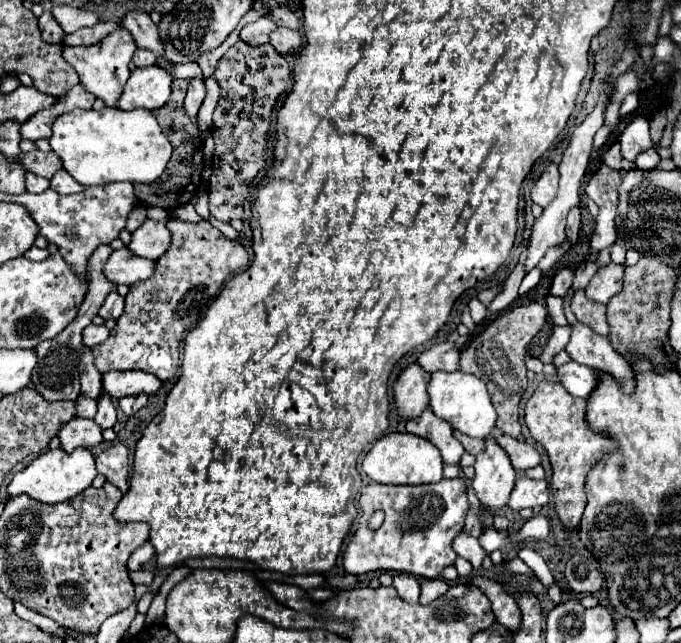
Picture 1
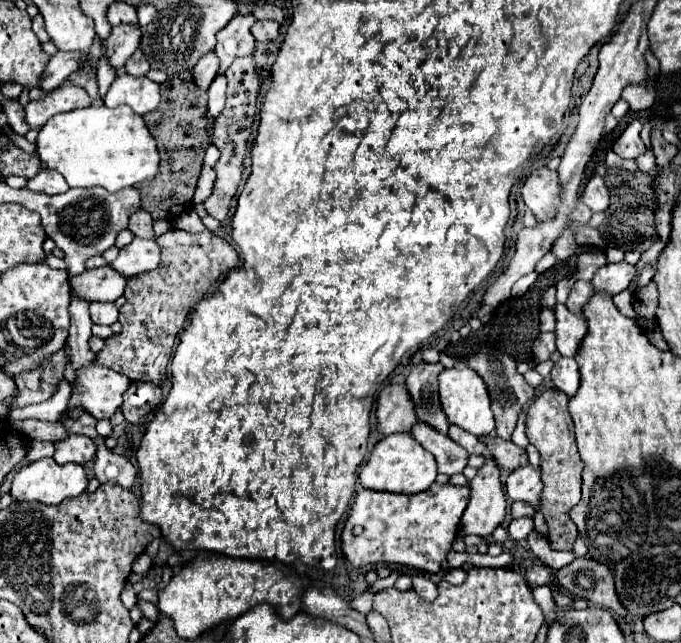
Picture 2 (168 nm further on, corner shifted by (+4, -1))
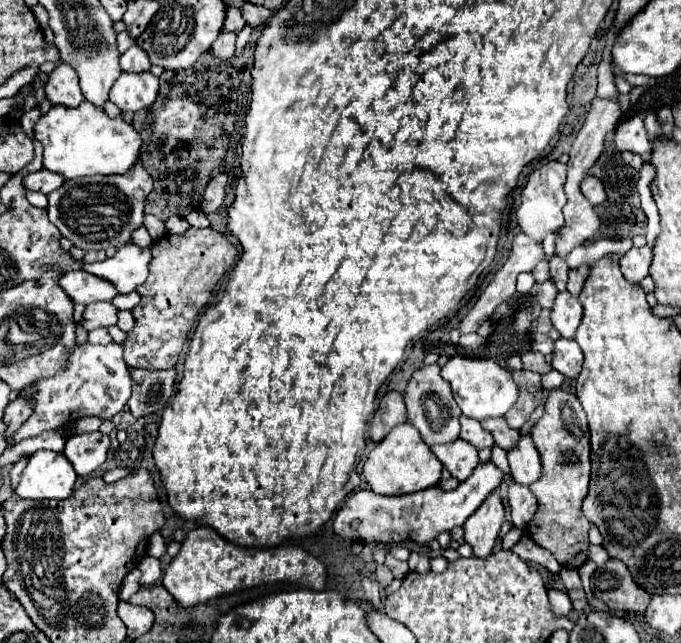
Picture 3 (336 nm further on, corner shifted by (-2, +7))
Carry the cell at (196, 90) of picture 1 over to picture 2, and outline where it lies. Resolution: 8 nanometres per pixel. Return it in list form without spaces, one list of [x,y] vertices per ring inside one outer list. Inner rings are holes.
[[[214,53],[204,55],[204,59],[200,59],[200,63],[196,63],[196,67],[192,67],[194,83],[200,91],[206,91],[210,87],[216,73],[218,73],[218,59]]]

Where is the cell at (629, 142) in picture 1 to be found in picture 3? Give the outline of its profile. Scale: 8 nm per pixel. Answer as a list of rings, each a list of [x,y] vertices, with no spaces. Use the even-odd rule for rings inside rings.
[[[640,115],[630,117],[616,127],[614,143],[616,143],[618,151],[632,151],[632,153],[642,155],[644,159],[648,159],[650,151],[652,151],[652,141],[646,135]]]

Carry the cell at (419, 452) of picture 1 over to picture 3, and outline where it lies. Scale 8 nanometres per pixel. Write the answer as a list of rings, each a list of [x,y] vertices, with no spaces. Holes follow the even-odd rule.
[[[410,423],[396,425],[384,439],[378,443],[364,463],[364,477],[370,489],[378,495],[408,495],[428,487],[434,487],[440,481],[442,473],[440,459],[430,451],[430,447],[422,441],[416,427]]]

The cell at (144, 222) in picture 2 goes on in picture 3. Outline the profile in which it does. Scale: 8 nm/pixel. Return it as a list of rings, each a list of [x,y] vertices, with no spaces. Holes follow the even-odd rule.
[[[146,215],[146,217],[144,217],[144,227],[148,229],[148,233],[152,235],[152,239],[154,239],[154,241],[156,241],[156,239],[160,239],[160,237],[166,233],[164,223],[162,223],[158,217],[154,217],[154,215]]]

